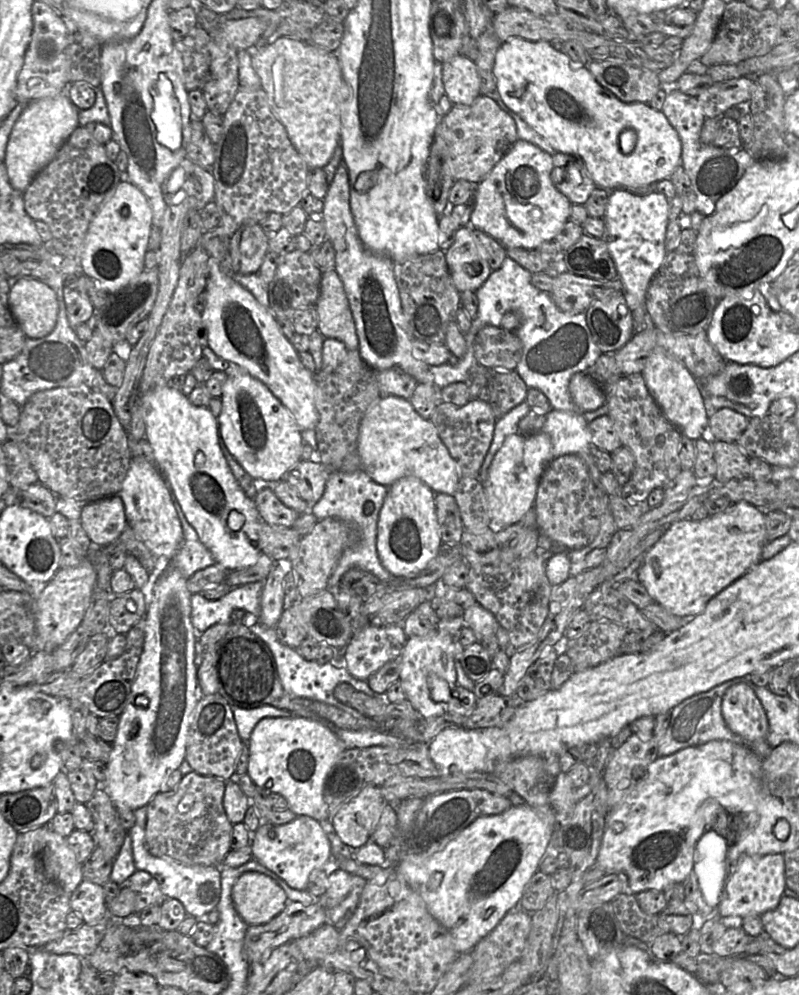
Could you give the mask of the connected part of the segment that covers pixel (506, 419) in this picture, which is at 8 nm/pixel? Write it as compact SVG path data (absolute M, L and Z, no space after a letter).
M523 402L518 406L514 407L510 410L506 415L502 418L497 419L494 428L493 439L489 450L484 458L483 464L479 473L479 480L483 483L486 479L488 469L494 459L495 454L503 445L505 439L513 434L518 432L518 423L519 421L527 415L527 413L531 410L531 407Z

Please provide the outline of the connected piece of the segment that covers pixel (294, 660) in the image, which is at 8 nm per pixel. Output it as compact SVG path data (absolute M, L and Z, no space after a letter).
M260 622L254 623L249 627L250 630L259 636L270 648L276 664L280 682L284 690L293 697L307 698L310 700L323 702L344 710L343 703L338 701L333 694L334 688L339 683L347 683L357 692L362 692L368 696L381 696L371 690L366 681L354 678L343 666L343 655L341 651L336 651L336 661L326 664L318 664L316 661L306 660L299 650L289 647L282 643L276 633L276 628L268 627Z

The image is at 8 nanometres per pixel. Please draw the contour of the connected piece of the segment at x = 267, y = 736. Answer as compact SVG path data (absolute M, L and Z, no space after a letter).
M304 717L264 718L254 727L248 747L247 773L257 787L282 795L288 802L289 810L297 816L309 816L319 821L325 833L335 832L331 821L328 820L328 808L323 799L323 788L330 770L339 755L347 748L330 728Z

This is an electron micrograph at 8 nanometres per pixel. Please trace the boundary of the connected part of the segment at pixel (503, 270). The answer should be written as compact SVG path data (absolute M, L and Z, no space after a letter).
M507 256L501 267L489 275L483 285L475 291L478 299L478 312L468 333L463 334L466 352L457 365L448 362L429 366L434 384L439 389L454 382L468 383L475 373L478 362L474 355L474 340L484 326L501 326L502 317L507 312L516 313L520 325L515 333L522 343L522 355L515 369L529 388L541 391L555 410L573 412L583 416L588 424L596 418L608 415L607 403L591 412L581 411L572 401L569 383L576 373L587 372L602 355L593 341L586 322L585 313L569 314L561 311L551 295L537 289L531 282L532 273Z

